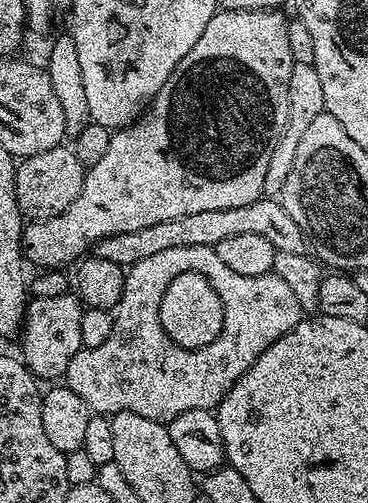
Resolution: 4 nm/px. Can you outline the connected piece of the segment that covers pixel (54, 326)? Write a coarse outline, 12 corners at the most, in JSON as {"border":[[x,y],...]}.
{"border":[[73,292],[30,297],[19,354],[60,379],[83,349]]}

